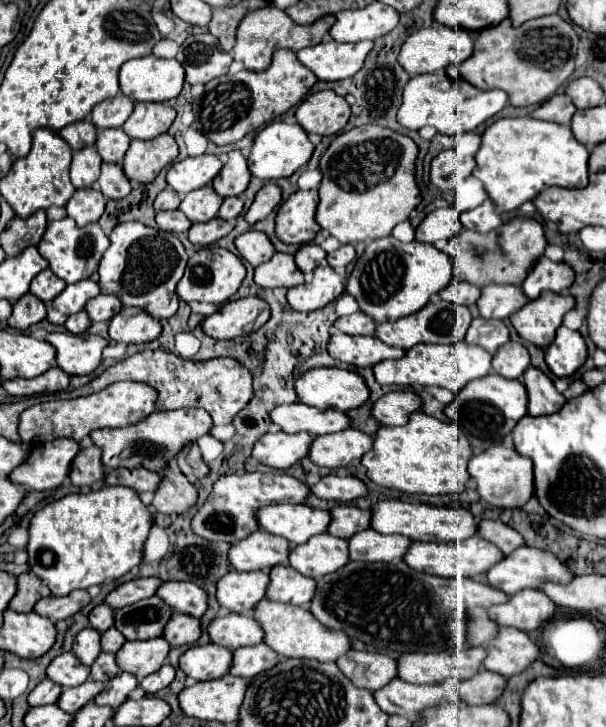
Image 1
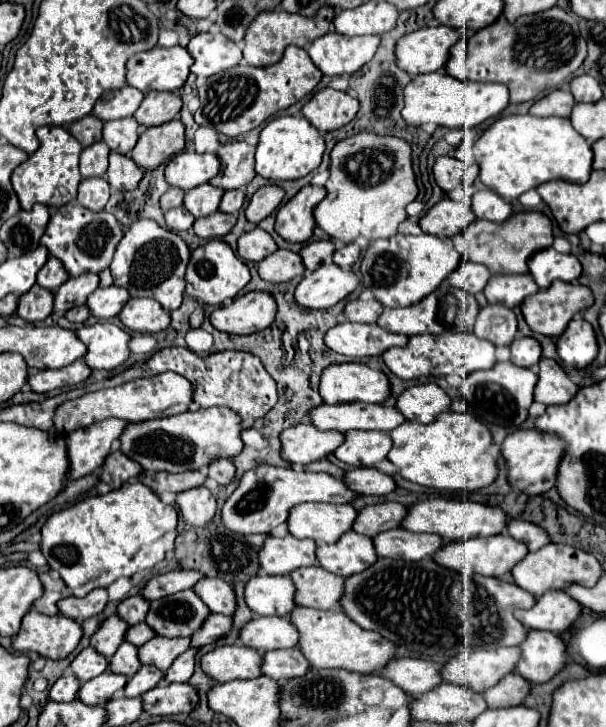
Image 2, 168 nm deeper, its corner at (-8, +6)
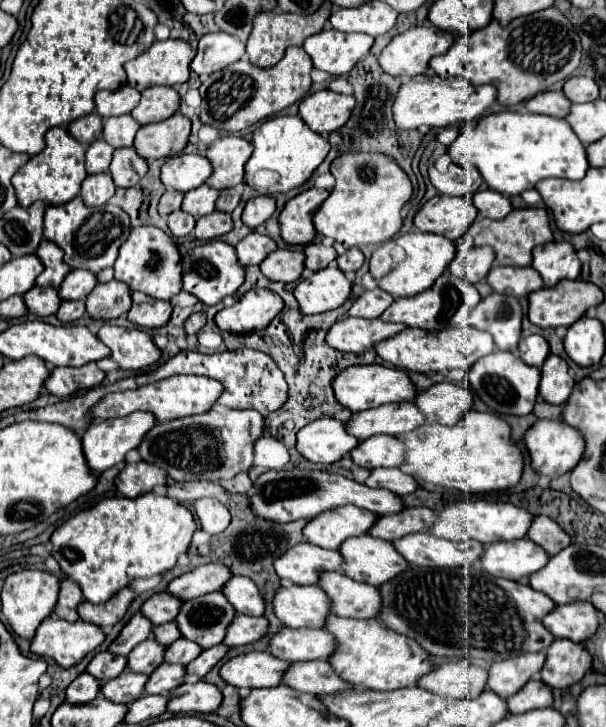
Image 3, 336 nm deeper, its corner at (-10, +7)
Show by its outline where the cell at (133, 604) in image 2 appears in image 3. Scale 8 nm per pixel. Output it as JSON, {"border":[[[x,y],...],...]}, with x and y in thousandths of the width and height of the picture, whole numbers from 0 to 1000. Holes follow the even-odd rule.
{"border":[[[257,816],[234,829],[231,843],[238,843],[251,860],[267,860],[274,854],[284,854],[290,849],[294,838],[297,838],[297,824],[290,824],[277,816]]]}

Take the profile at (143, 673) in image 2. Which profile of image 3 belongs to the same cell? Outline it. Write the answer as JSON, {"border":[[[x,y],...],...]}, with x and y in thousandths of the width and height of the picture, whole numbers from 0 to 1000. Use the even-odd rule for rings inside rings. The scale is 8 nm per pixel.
{"border":[[[267,912],[241,937],[238,953],[281,953],[290,948],[304,934],[304,917],[300,915],[281,915]]]}

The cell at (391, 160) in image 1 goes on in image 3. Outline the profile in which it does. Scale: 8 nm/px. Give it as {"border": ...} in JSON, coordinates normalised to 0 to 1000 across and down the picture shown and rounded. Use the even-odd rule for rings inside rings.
{"border":[[[564,210],[548,221],[545,235],[554,243],[554,254],[541,274],[518,293],[521,318],[564,334],[571,343],[644,331],[660,318],[663,312],[660,290],[680,271],[680,252],[673,241],[663,235],[663,230],[647,216],[630,216],[630,210]]]}

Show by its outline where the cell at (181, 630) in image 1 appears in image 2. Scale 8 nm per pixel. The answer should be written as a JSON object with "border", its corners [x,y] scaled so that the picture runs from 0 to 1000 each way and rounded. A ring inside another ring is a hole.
{"border":[[[350,845],[343,847],[343,856],[337,856],[337,861],[317,875],[317,889],[340,889],[350,886],[356,880],[363,880],[366,875],[373,875],[383,864],[383,850],[370,847],[370,845]]]}

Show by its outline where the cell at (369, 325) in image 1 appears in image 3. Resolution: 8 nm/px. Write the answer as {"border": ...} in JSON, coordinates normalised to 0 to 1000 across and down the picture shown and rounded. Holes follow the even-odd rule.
{"border":[[[614,398],[614,400],[601,400],[578,422],[578,433],[584,436],[601,436],[601,439],[620,439],[627,436],[627,431],[634,425],[640,425],[647,420],[647,409],[640,403],[634,403],[630,398]]]}

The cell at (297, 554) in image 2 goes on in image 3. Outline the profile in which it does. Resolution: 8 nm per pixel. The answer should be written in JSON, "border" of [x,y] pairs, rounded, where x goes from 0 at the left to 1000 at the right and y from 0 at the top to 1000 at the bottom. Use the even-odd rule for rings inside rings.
{"border":[[[492,747],[452,772],[452,785],[465,802],[485,805],[518,805],[531,785],[558,785],[561,780],[564,763],[558,758],[525,755],[512,747]]]}

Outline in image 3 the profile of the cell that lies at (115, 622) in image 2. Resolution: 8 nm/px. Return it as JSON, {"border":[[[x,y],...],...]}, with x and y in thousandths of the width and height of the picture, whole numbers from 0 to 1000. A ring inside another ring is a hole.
{"border":[[[221,843],[198,868],[198,873],[182,884],[178,895],[195,901],[211,901],[215,893],[221,893],[231,882],[244,879],[248,873],[251,873],[251,857],[234,843]]]}

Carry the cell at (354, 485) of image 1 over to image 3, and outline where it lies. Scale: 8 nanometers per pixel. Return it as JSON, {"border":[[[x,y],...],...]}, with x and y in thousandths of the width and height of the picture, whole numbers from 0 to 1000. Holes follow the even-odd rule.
{"border":[[[657,642],[614,645],[611,656],[601,662],[601,667],[630,670],[630,673],[640,673],[640,675],[647,675],[653,681],[673,681],[690,670],[686,662],[677,653],[663,651]]]}

